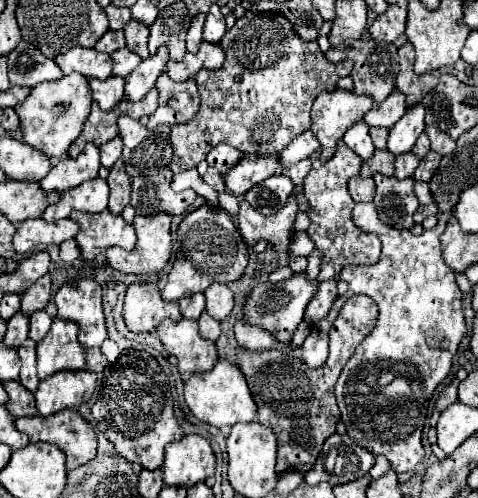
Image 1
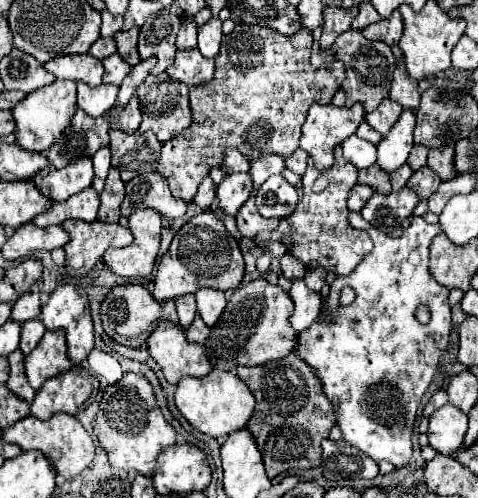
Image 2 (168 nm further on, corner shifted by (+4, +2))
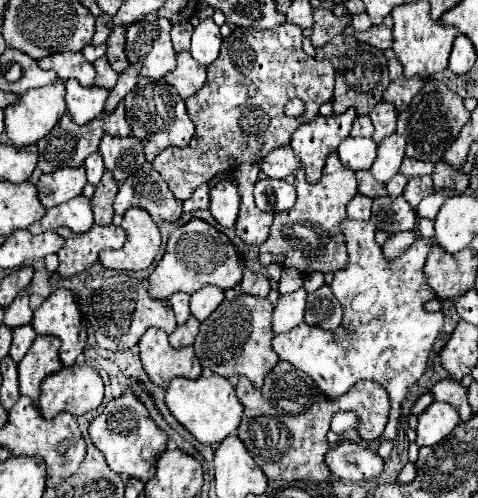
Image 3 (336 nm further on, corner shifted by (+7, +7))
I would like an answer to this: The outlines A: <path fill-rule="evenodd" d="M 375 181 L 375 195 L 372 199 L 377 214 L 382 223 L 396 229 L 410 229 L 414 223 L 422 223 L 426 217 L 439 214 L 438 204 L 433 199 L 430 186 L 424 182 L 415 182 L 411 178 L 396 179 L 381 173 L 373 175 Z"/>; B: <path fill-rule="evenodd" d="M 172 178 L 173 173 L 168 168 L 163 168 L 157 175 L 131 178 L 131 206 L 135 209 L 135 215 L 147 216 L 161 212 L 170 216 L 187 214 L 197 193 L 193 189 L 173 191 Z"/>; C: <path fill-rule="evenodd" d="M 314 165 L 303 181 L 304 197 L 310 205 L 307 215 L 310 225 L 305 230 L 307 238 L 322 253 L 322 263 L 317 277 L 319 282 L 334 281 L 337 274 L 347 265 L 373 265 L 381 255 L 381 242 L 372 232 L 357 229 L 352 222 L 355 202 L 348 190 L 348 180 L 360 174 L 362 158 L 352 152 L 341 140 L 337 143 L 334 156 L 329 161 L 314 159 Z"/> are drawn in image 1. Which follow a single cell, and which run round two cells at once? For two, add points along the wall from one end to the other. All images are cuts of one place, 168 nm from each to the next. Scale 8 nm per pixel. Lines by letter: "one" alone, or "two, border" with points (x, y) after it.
A: two, border (415, 182), (414, 192), (418, 201), (417, 209), (412, 216), (415, 221)
B: one
C: one

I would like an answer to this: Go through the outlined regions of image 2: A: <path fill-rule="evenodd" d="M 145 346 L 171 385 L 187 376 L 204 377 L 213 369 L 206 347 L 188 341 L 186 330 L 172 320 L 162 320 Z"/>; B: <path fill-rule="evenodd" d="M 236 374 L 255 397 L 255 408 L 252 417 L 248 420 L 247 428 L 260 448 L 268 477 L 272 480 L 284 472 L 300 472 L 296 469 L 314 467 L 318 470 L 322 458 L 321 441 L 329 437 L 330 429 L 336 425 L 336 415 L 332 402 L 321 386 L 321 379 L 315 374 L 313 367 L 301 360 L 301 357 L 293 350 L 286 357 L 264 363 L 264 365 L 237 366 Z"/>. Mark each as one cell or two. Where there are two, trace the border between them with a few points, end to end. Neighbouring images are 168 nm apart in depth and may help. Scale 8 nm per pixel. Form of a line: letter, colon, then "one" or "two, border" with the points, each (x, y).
A: one
B: one

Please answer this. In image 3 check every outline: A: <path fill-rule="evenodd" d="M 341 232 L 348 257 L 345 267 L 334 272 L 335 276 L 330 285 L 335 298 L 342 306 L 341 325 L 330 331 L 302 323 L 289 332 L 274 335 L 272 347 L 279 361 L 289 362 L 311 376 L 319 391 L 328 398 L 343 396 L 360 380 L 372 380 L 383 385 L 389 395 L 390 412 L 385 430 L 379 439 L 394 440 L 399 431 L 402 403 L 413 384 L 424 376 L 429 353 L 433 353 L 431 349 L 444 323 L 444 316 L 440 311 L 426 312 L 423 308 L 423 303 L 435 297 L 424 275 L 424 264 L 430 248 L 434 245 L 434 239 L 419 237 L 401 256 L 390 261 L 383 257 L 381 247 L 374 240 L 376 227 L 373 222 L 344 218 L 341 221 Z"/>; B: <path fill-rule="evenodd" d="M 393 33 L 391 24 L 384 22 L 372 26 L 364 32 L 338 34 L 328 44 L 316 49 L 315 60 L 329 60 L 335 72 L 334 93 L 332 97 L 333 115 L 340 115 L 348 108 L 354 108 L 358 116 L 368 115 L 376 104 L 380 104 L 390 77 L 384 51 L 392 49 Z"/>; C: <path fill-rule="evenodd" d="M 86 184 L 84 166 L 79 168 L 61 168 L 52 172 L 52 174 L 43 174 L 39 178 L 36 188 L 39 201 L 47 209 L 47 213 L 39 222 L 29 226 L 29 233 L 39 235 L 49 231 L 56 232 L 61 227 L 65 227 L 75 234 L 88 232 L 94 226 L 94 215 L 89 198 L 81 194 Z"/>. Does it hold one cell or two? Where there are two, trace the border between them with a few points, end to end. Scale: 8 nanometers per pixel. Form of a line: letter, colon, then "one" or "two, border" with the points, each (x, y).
A: one
B: two, border (354, 34), (360, 41), (383, 51)
C: two, border (81, 195), (72, 197), (47, 209)

